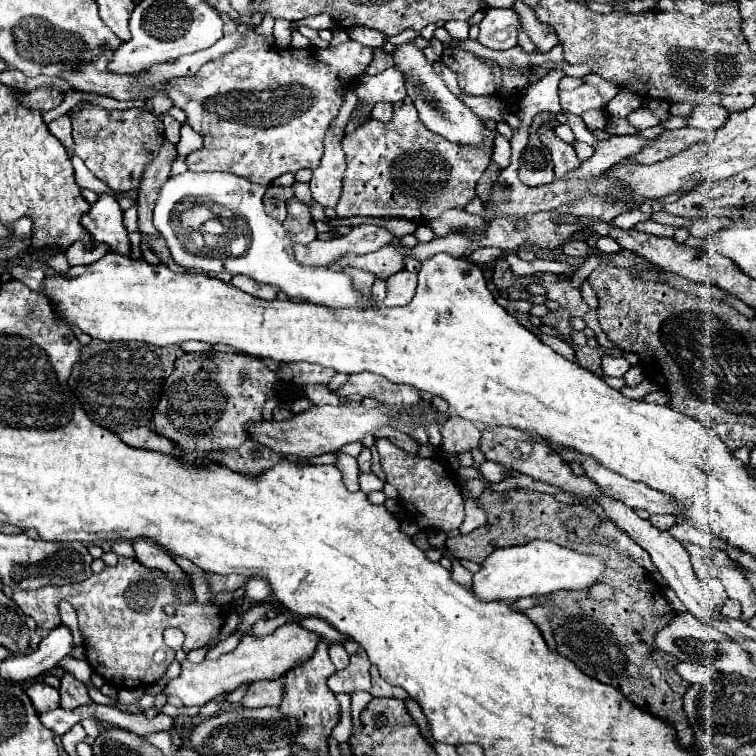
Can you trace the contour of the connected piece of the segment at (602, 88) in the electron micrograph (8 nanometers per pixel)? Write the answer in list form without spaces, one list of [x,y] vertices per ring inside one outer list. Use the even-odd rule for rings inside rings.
[[[594,73],[594,75],[586,75],[586,77],[584,77],[584,81],[586,81],[586,83],[596,85],[604,99],[612,99],[612,97],[618,93],[618,89],[620,89],[616,83],[608,81],[608,79],[602,79],[602,77],[600,77],[600,75],[596,75],[596,73]]]

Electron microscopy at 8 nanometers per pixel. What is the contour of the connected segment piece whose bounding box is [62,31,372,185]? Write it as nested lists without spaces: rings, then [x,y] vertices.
[[[248,31],[246,43],[238,51],[202,65],[196,75],[170,79],[156,89],[146,89],[138,73],[110,71],[108,61],[108,55],[94,57],[92,65],[80,73],[64,73],[62,79],[78,91],[106,95],[118,101],[146,101],[166,93],[174,107],[186,113],[188,125],[204,137],[204,147],[186,157],[190,171],[228,171],[252,183],[268,185],[284,173],[318,167],[326,127],[338,115],[346,93],[342,79],[364,73],[372,61],[372,47],[346,41],[336,49],[290,47],[280,51],[266,47],[264,39]]]

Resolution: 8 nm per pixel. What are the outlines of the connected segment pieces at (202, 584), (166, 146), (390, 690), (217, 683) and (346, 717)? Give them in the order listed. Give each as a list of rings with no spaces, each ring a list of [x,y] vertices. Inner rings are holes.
[[[173,556],[173,558],[178,566],[190,576],[196,599],[201,603],[208,602],[210,589],[206,583],[204,572],[188,559],[180,556]]]
[[[164,139],[158,155],[146,165],[142,173],[142,181],[138,187],[138,227],[142,233],[158,235],[156,227],[152,225],[152,205],[154,195],[158,195],[158,187],[170,177],[170,165],[176,159],[178,151],[168,139]]]
[[[372,665],[370,675],[372,675],[372,689],[370,689],[370,693],[372,693],[374,697],[398,697],[398,699],[408,699],[408,693],[406,693],[404,689],[394,687],[394,685],[386,683],[386,681],[380,677],[376,665]]]
[[[286,623],[266,637],[244,637],[234,651],[222,655],[216,661],[210,661],[210,659],[204,659],[202,663],[184,661],[180,677],[170,681],[162,693],[166,697],[178,697],[186,707],[190,705],[202,707],[206,701],[216,699],[218,695],[224,695],[224,693],[232,693],[240,685],[254,683],[260,679],[280,679],[280,675],[286,669],[306,661],[314,653],[318,639],[320,635],[296,623]]]
[[[338,695],[336,699],[340,703],[340,716],[341,719],[338,725],[332,730],[331,737],[339,743],[348,743],[351,737],[351,697],[350,695]]]

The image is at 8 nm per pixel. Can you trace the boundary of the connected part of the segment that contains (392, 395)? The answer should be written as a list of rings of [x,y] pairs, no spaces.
[[[358,373],[358,375],[350,375],[348,381],[338,389],[340,397],[348,397],[352,393],[360,393],[364,397],[372,397],[380,403],[402,403],[402,405],[410,405],[410,403],[420,403],[420,391],[412,385],[394,385],[388,379],[382,379],[378,375],[370,375],[370,373]]]

